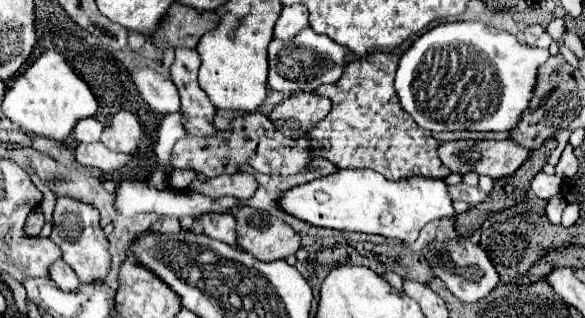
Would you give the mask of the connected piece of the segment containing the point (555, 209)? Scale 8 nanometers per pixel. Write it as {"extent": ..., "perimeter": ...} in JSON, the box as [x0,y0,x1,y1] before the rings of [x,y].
{"extent":[547,195,567,223],"perimeter":[[[557,195],[557,197],[553,197],[549,201],[549,205],[547,205],[547,217],[549,217],[551,223],[561,223],[561,213],[563,213],[565,205],[567,205],[567,201],[561,195]]]}

